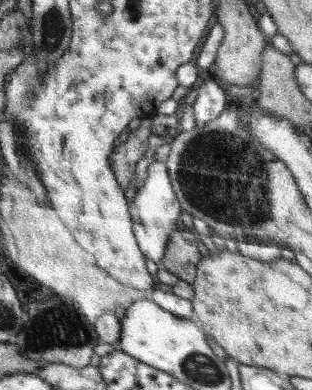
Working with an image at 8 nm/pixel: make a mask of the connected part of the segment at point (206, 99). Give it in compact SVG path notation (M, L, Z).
M215 79L205 81L199 87L198 96L193 103L196 127L210 124L211 121L218 119L229 105L230 100L227 91L224 91L220 85L217 85Z

